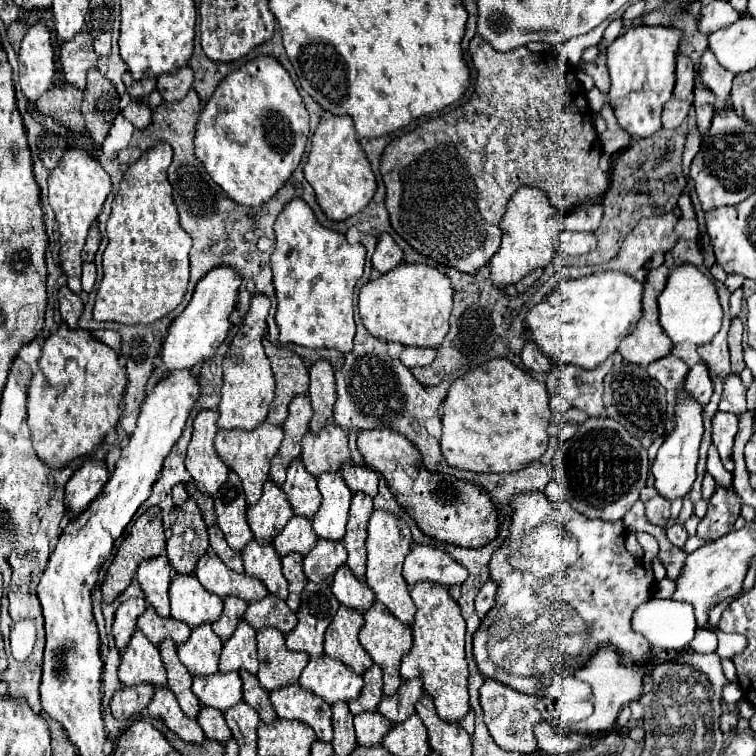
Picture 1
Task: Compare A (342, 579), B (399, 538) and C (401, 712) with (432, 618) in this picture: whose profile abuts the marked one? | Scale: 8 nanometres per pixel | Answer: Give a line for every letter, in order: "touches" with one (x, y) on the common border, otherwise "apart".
A: apart
B: touches (414, 604)
C: touches (417, 678)

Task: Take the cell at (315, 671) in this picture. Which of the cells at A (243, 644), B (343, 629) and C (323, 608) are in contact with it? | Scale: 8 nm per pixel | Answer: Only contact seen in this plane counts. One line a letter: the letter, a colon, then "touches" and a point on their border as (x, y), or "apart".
A: apart
B: touches (344, 664)
C: touches (316, 658)

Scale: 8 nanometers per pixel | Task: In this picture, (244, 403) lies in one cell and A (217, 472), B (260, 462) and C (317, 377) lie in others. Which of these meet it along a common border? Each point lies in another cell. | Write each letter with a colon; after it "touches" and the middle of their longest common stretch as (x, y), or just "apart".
A: touches (217, 420)
B: touches (241, 428)
C: apart

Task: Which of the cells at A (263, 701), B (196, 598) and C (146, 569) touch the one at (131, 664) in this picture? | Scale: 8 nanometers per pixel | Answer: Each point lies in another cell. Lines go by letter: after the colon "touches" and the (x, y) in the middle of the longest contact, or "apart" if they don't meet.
A: apart
B: apart
C: apart

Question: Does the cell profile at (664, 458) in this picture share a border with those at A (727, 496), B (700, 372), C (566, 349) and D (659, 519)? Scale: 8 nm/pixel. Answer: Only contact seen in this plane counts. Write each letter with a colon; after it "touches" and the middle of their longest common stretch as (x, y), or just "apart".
A: apart
B: touches (690, 398)
C: apart
D: touches (664, 499)

